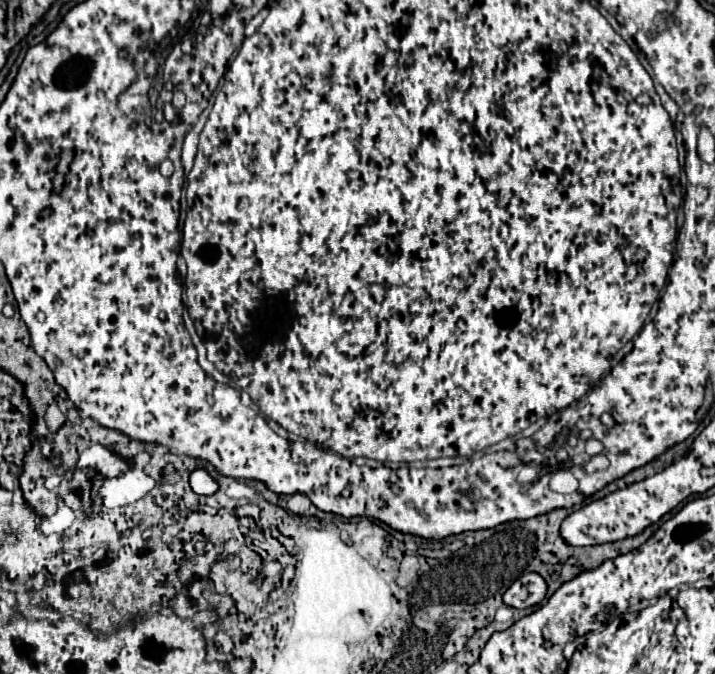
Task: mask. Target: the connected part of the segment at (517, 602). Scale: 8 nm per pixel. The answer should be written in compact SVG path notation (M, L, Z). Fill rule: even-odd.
M524 574L520 576L506 592L504 592L504 604L512 608L530 608L544 600L546 596L546 582L540 574Z

